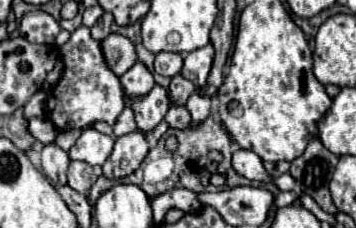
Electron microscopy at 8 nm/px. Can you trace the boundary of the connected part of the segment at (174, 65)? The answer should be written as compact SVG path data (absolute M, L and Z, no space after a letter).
M158 52L154 60L154 70L160 76L176 76L182 68L182 56L176 52Z

